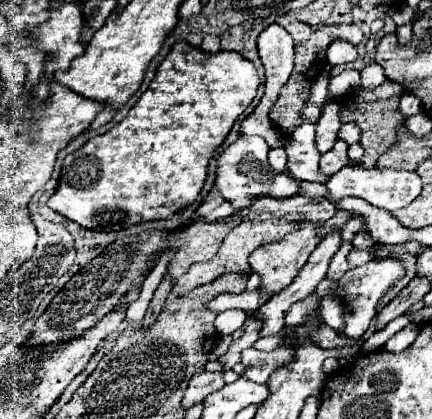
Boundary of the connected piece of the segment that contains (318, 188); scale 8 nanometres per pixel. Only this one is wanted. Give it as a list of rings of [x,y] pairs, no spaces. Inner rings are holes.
[[[302,181],[299,189],[299,195],[308,198],[326,197],[328,190],[324,184],[317,182]]]

